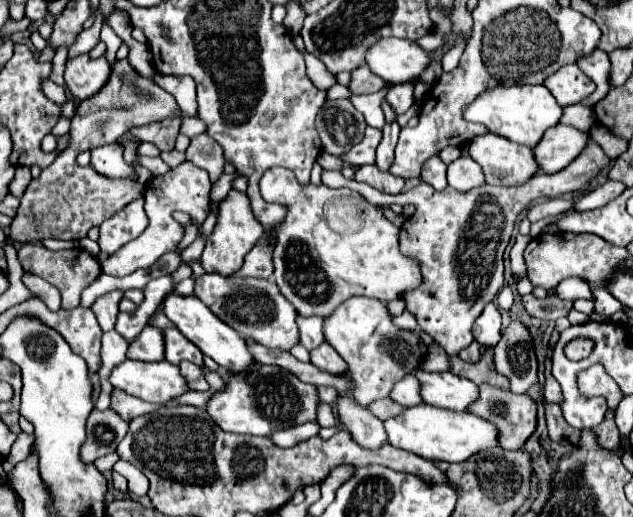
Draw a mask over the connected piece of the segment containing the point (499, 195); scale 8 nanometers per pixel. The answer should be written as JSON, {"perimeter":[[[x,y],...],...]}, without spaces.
{"perimeter":[[[590,138],[586,148],[564,170],[556,174],[534,174],[520,186],[484,184],[468,192],[458,192],[452,186],[434,190],[430,184],[420,182],[412,190],[402,192],[402,200],[416,210],[400,228],[400,252],[416,260],[422,272],[422,284],[406,290],[402,300],[406,302],[406,310],[416,316],[418,326],[428,332],[446,354],[454,356],[458,350],[470,346],[474,340],[474,320],[484,306],[496,298],[504,284],[502,254],[518,214],[526,210],[534,198],[552,198],[582,190],[588,180],[610,162],[612,160]]]}

